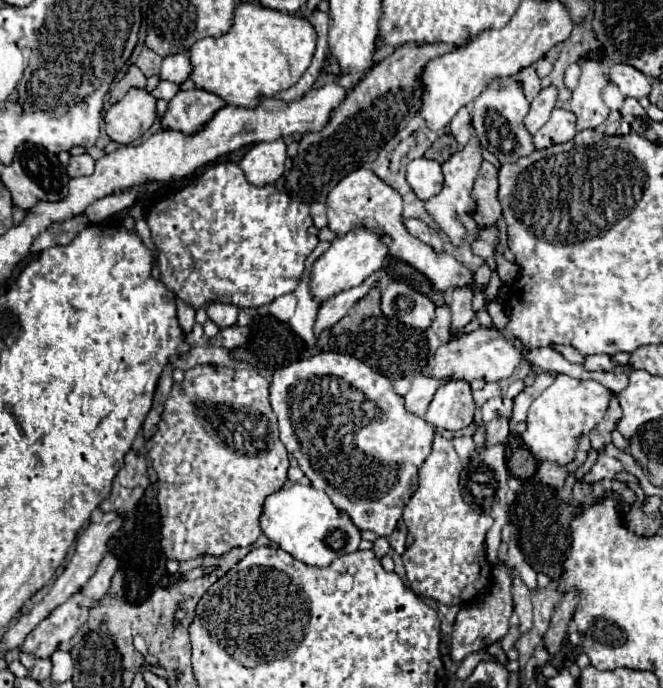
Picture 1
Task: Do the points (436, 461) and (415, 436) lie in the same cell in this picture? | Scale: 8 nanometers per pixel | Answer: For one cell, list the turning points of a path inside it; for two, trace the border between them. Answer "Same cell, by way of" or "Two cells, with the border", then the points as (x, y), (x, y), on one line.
Two cells, with the border (401, 524), (403, 510), (418, 486), (418, 467), (421, 466), (425, 458), (431, 453), (434, 437), (438, 433)

